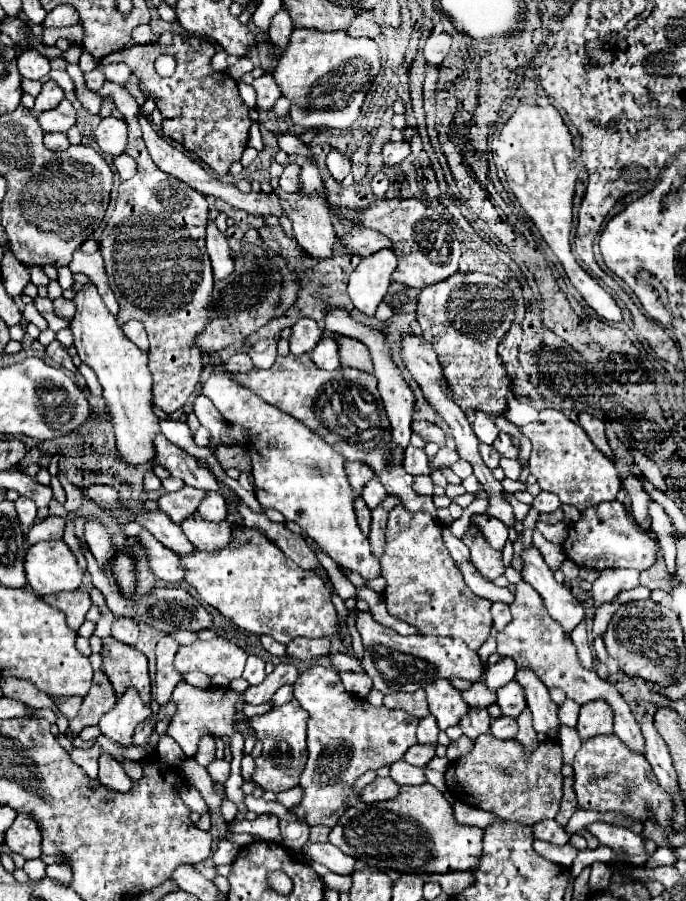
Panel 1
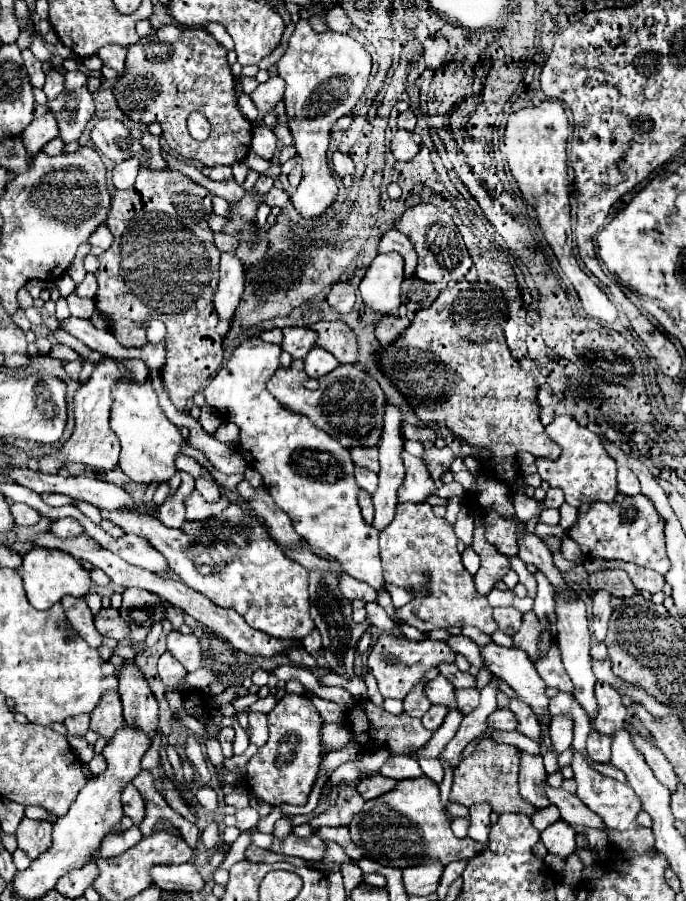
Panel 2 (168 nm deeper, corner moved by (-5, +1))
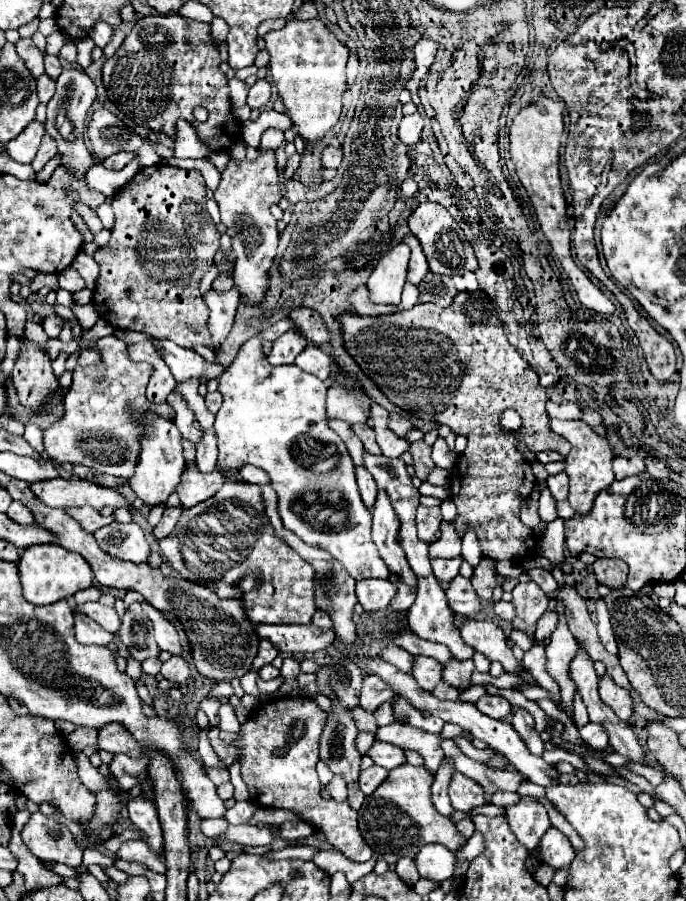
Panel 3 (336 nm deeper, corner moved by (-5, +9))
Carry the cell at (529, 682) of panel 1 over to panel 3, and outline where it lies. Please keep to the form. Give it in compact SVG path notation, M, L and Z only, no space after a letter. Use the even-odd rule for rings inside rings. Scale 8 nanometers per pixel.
M471 619L467 623L459 625L459 631L467 645L471 645L475 651L483 653L491 661L499 661L507 673L523 671L523 667L515 661L511 647L503 639L503 631L493 621L477 621Z

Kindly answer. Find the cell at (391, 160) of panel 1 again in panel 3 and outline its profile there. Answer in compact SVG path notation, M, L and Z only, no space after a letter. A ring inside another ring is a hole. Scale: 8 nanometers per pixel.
M413 113L413 115L403 117L403 121L399 125L399 139L405 145L415 145L421 139L421 131L417 131L417 119L421 119L421 115Z

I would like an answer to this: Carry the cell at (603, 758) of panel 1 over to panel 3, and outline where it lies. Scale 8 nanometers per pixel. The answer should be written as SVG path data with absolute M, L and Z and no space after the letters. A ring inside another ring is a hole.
M589 721L585 727L579 729L579 735L583 737L583 741L589 747L593 747L597 751L601 751L601 749L607 747L607 731L603 729L603 725L595 725L595 723Z

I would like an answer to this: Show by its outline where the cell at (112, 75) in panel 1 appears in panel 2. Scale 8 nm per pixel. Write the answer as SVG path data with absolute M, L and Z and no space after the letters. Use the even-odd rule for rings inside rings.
M105 45L103 49L99 49L97 55L103 59L103 63L107 67L117 71L117 75L123 75L123 71L127 69L125 67L125 53L127 53L127 49L123 49L119 45Z

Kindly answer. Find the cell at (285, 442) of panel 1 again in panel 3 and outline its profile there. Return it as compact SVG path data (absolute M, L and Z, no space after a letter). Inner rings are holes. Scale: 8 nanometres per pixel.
M253 337L241 345L237 359L217 381L219 391L223 395L223 405L215 419L215 431L219 441L217 465L221 469L243 469L245 465L255 465L263 469L271 477L271 485L277 491L279 515L283 519L283 525L291 533L295 533L301 541L305 541L311 547L329 551L355 581L389 579L389 569L379 557L375 543L371 541L371 511L361 501L355 481L355 465L341 437L335 435L327 425L325 383L311 373L309 379L303 379L303 371L297 365L269 365L265 355L261 353L259 337ZM327 457L337 457L337 465L323 475L311 473L311 465Z

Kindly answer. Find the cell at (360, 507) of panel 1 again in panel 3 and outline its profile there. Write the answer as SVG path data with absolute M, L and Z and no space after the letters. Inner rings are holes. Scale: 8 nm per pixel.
M357 467L357 483L359 483L359 491L361 491L361 497L363 497L365 507L367 509L373 509L373 503L375 503L375 497L377 497L375 479L367 473L367 469Z

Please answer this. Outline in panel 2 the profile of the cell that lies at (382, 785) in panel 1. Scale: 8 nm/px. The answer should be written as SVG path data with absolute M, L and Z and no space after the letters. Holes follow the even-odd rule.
M375 775L375 777L369 777L369 779L361 781L357 785L357 791L361 793L361 797L365 801L369 801L369 799L375 799L375 797L381 797L381 795L389 793L395 785L397 785L395 779L389 779L389 777L383 777L383 775Z

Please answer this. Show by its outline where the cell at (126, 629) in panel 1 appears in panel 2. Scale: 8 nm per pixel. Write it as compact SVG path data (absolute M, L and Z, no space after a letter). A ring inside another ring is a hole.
M113 607L99 611L99 615L95 617L95 627L105 637L113 637L113 639L129 639L131 637L129 625L121 619L119 611L115 611Z

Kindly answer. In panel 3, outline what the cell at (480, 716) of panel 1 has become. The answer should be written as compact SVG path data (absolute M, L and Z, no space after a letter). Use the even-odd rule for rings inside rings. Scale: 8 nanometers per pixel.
M451 659L451 665L443 665L443 681L447 681L449 685L461 689L461 687L469 687L469 677L475 669L473 659L467 661L459 661L459 659Z

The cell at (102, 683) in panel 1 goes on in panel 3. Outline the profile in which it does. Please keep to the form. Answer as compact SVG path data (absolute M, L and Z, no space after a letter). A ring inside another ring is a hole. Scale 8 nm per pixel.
M105 725L103 729L99 729L99 747L103 751L109 751L111 755L125 753L129 757L139 757L143 751L131 737L131 733L123 729L123 725Z

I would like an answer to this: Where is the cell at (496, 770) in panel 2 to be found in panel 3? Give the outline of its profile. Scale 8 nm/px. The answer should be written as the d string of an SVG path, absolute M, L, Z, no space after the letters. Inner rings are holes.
M453 773L449 783L449 797L457 811L471 811L475 807L485 805L481 787L461 773Z

